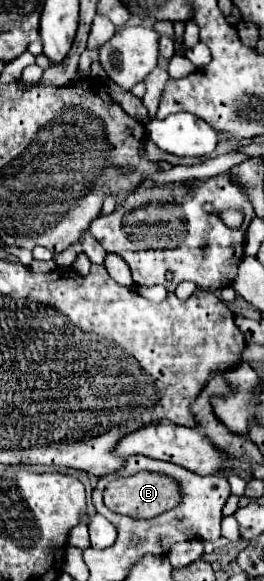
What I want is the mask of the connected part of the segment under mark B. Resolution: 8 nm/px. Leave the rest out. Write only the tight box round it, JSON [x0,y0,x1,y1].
[103,472,183,518]

